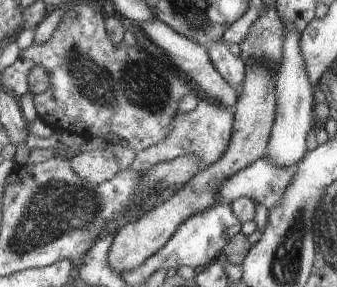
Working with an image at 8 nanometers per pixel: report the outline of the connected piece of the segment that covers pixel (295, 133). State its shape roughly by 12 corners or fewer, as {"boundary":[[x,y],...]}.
{"boundary":[[284,27],[278,108],[266,158],[291,167],[308,153],[315,88],[302,31]]}

